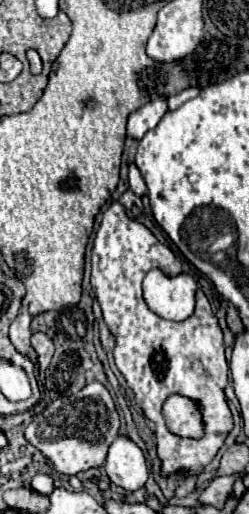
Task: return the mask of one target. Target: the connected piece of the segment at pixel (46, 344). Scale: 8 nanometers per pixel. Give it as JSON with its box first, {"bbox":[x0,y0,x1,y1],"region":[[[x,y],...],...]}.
{"bbox":[31,332,54,378],"region":[[[42,332],[33,333],[31,343],[37,353],[39,377],[44,378],[44,373],[50,365],[52,354],[54,354],[54,344],[52,344],[52,340]]]}

